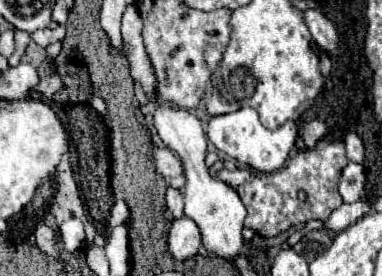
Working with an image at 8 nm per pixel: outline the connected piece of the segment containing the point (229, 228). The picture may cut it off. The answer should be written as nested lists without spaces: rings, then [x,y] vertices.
[[[161,106],[155,112],[155,128],[161,136],[161,140],[181,156],[183,160],[183,168],[185,168],[185,176],[187,176],[187,184],[185,184],[185,214],[199,226],[201,230],[201,238],[203,238],[203,246],[217,254],[223,256],[227,260],[235,258],[243,246],[243,220],[245,220],[245,206],[241,202],[241,198],[237,196],[237,192],[227,186],[225,182],[213,178],[209,174],[209,168],[205,166],[205,152],[207,152],[207,136],[203,132],[201,122],[183,108],[171,108]]]

